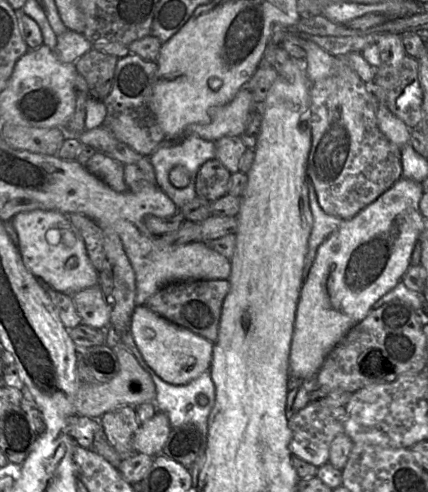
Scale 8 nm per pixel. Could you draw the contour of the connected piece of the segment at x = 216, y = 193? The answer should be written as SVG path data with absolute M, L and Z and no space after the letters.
M216 158L205 162L195 179L197 196L214 202L227 194L231 173Z

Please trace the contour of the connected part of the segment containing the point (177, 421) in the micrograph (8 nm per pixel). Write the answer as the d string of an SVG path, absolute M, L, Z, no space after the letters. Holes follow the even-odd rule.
M130 330L124 333L124 335L119 336L122 343L129 349L129 351L136 357L137 361L141 365L141 367L146 370L151 376L155 388L156 388L156 397L154 400L154 404L158 410L158 412L165 413L169 419L170 425L172 428L178 427L182 424L193 424L195 425L202 437L202 446L200 449L200 454L197 458L198 469L201 465L202 461L205 459L205 450L208 440L208 417L215 405L216 391L215 385L212 381L210 371L206 371L200 377L191 381L186 385L172 385L165 381L163 381L146 363L144 358L142 357L139 349L137 348L134 338ZM201 396L206 396L208 402L206 405L201 405L199 403L199 398Z

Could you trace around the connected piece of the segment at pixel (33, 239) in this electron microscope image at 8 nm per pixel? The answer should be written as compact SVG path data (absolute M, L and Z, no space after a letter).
M54 210L20 212L11 219L18 235L25 267L40 281L65 294L96 286L98 271L91 263L84 240L67 215Z

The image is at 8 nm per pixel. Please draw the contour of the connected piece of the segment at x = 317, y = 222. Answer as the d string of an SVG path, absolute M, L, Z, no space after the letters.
M306 182L309 194L309 205L313 216L313 226L308 243L308 252L303 270L304 281L316 259L319 246L343 223L344 219L326 214L319 205L315 189L311 182Z

